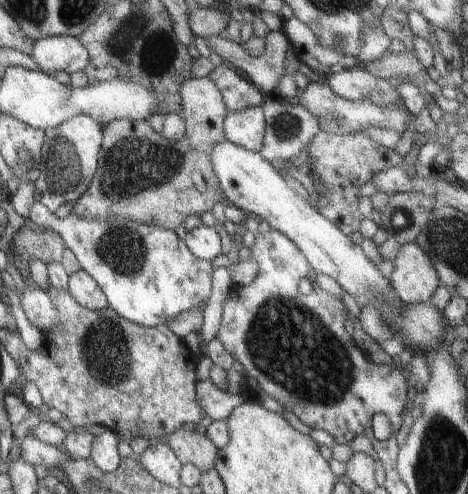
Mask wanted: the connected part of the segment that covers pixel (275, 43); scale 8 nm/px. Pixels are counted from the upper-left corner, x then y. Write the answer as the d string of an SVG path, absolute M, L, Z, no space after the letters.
M270 31L266 36L266 47L260 57L250 57L241 44L223 39L221 35L205 38L210 53L222 57L249 79L266 96L271 96L283 75L286 75L285 52L289 47L283 32Z

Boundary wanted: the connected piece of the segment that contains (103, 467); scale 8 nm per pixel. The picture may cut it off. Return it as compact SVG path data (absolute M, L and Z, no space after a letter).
M106 429L104 434L93 439L89 459L102 473L115 472L120 465L121 458L117 450L120 438L118 434Z

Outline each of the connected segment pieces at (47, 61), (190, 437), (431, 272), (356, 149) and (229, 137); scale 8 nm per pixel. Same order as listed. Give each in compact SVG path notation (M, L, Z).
M43 37L33 42L29 58L42 73L57 71L72 75L89 64L88 52L76 37Z
M179 427L168 436L168 445L182 465L189 463L204 472L211 470L215 464L218 448L206 436L201 436L196 431Z
M416 242L400 247L393 260L393 267L394 272L389 281L398 298L405 304L429 301L440 286L432 260Z
M321 129L312 136L312 140L309 140L308 146L303 150L307 150L311 171L316 174L316 178L320 178L328 186L328 188L321 187L324 192L319 195L317 210L322 216L336 223L338 228L349 237L359 230L365 218L358 209L360 188L369 182L376 172L404 162L393 148L378 144L376 140L368 138L364 132L336 134Z
M261 106L229 112L223 123L224 139L248 151L259 152L264 144L266 120Z

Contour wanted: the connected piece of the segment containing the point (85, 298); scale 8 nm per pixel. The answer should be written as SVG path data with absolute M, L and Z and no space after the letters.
M83 269L69 276L66 290L77 304L89 310L100 311L108 307L106 296Z

